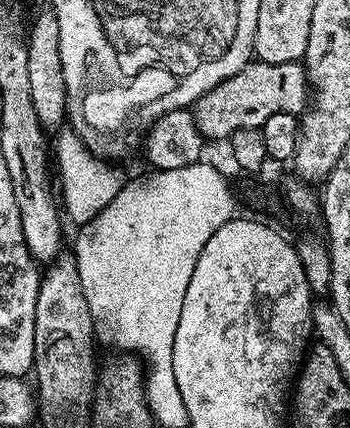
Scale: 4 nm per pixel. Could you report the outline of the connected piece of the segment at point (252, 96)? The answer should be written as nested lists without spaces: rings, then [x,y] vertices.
[[[251,61],[235,77],[224,79],[215,89],[203,93],[191,110],[195,125],[205,141],[228,140],[235,129],[261,127],[274,113],[300,116],[307,107],[307,76],[304,62],[262,63]]]

